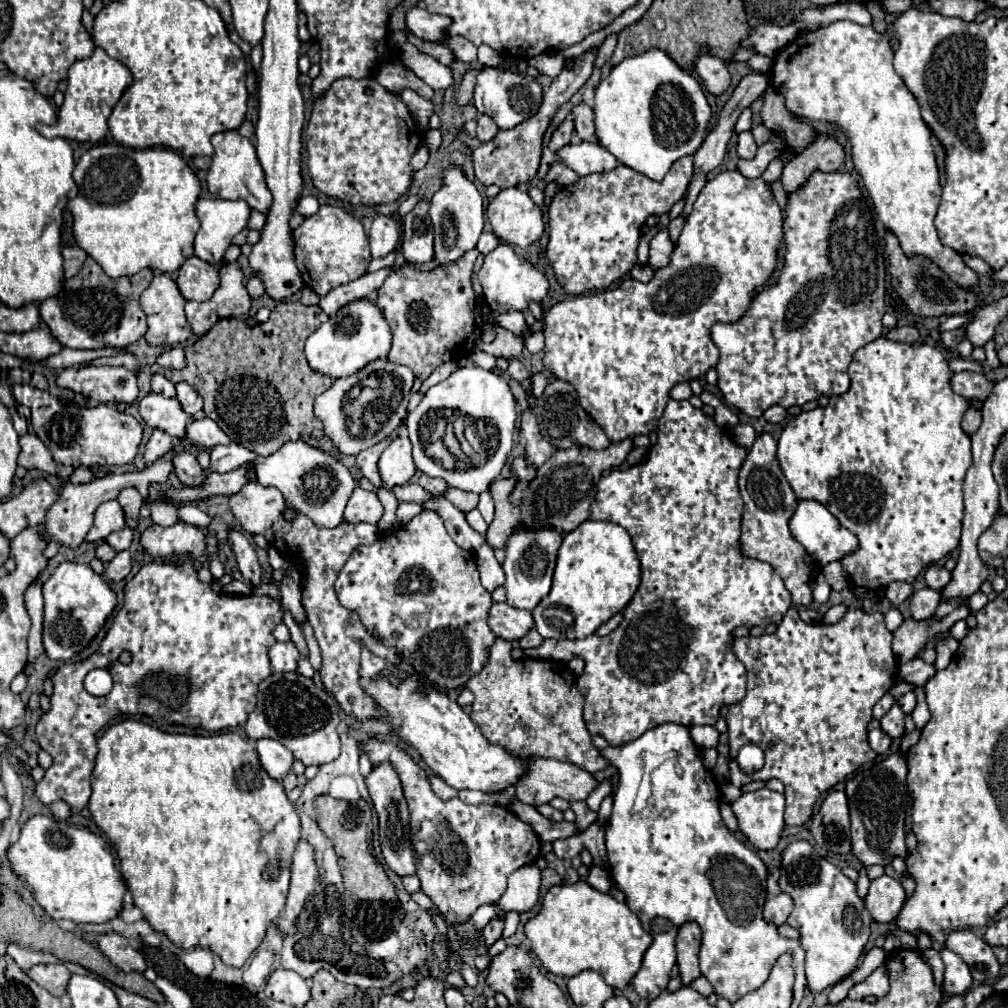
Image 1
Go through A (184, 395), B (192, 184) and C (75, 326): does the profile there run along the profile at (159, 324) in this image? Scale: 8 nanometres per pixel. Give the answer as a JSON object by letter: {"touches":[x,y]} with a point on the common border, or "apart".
{"A":"apart","B":{"touches":[164,272]},"C":{"touches":[141,306]}}

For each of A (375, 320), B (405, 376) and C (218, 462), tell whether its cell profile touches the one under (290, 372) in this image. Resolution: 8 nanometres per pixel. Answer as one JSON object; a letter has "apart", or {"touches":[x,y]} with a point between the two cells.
{"A":{"touches":[307,358]},"B":{"touches":[313,408]},"C":{"touches":[246,447]}}

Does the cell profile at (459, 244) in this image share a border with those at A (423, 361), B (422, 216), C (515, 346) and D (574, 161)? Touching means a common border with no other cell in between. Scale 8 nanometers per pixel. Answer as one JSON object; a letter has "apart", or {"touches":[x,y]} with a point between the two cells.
{"A":{"touches":[459,258]},"B":{"touches":[432,230]},"C":"apart","D":"apart"}

